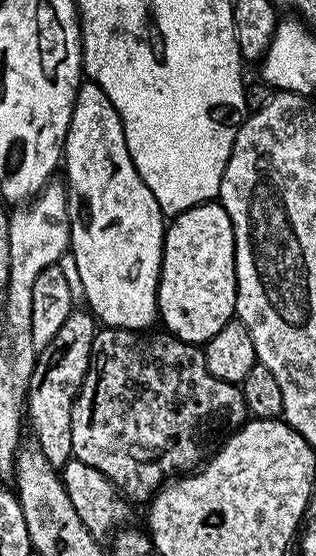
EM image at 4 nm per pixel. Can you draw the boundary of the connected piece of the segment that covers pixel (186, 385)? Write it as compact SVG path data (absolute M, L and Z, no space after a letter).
M107 326L101 327L96 333L94 342L92 343L92 360L88 363L88 373L86 378L82 382L80 387L80 393L78 398L74 402L74 410L70 414L70 442L72 443L72 454L75 459L86 462L86 466L94 466L94 470L98 470L103 476L107 478L115 486L115 488L120 492L120 495L127 498L129 501L135 502L137 500L141 506L147 505L151 501L152 497L164 487L165 484L169 483L173 478L179 478L185 474L191 473L193 470L199 469L201 465L205 463L217 451L218 445L225 438L232 435L232 433L237 432L241 426L249 419L248 407L246 402L242 398L239 387L237 385L231 384L230 382L222 382L222 378L214 378L214 374L210 374L210 370L206 370L206 358L204 357L203 347L197 346L195 344L187 344L185 340L178 339L177 336L171 334L163 334L164 336L148 336L152 334L141 334L140 332L128 332L125 328L109 328Z

